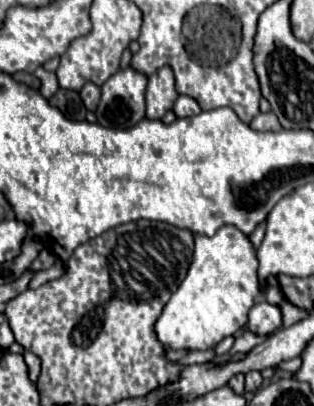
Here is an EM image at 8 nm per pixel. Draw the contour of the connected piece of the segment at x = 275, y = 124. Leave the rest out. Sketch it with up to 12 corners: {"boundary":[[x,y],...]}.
{"boundary":[[273,112],[259,114],[249,124],[259,132],[279,132],[281,124]]}

